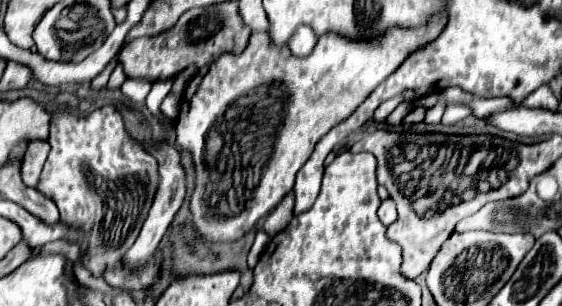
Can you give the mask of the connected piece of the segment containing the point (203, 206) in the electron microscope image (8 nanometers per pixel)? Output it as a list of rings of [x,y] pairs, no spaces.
[[[435,16],[431,18],[431,22],[425,26],[425,28],[419,28],[419,30],[403,30],[403,28],[391,28],[387,30],[389,34],[383,34],[375,40],[361,40],[361,42],[355,42],[355,40],[349,40],[349,38],[343,38],[343,36],[335,36],[335,34],[325,34],[319,38],[315,50],[311,56],[307,58],[297,58],[289,52],[287,46],[283,48],[275,48],[269,44],[269,36],[267,32],[253,32],[251,38],[249,38],[249,44],[245,46],[245,50],[241,54],[223,54],[217,62],[209,64],[207,68],[203,68],[195,78],[193,82],[187,86],[185,94],[183,94],[183,100],[181,100],[181,112],[179,112],[179,120],[177,120],[177,146],[191,152],[193,156],[193,164],[195,164],[195,190],[191,194],[191,214],[193,214],[193,224],[195,224],[195,230],[209,242],[217,242],[217,244],[223,244],[223,242],[235,242],[239,238],[243,238],[249,230],[253,230],[253,226],[265,218],[281,200],[287,192],[293,190],[295,186],[295,176],[299,172],[299,168],[307,162],[317,140],[321,136],[325,136],[335,124],[339,124],[341,120],[345,120],[347,116],[353,114],[353,110],[405,60],[405,56],[417,48],[421,48],[425,42],[429,42],[431,38],[435,38],[441,28],[445,26],[445,16]]]

